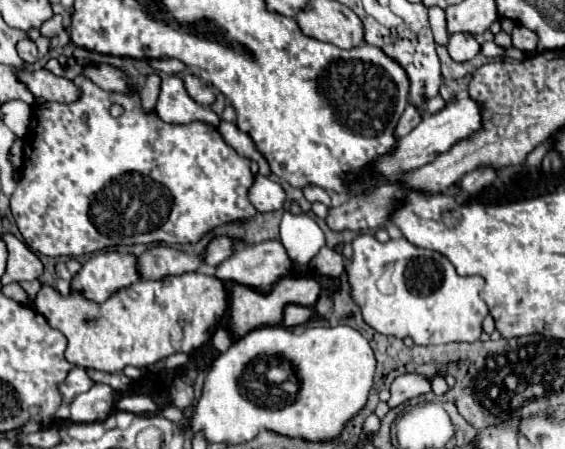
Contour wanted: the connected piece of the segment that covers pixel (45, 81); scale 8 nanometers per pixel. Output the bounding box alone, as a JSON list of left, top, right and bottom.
[17,69,79,103]

